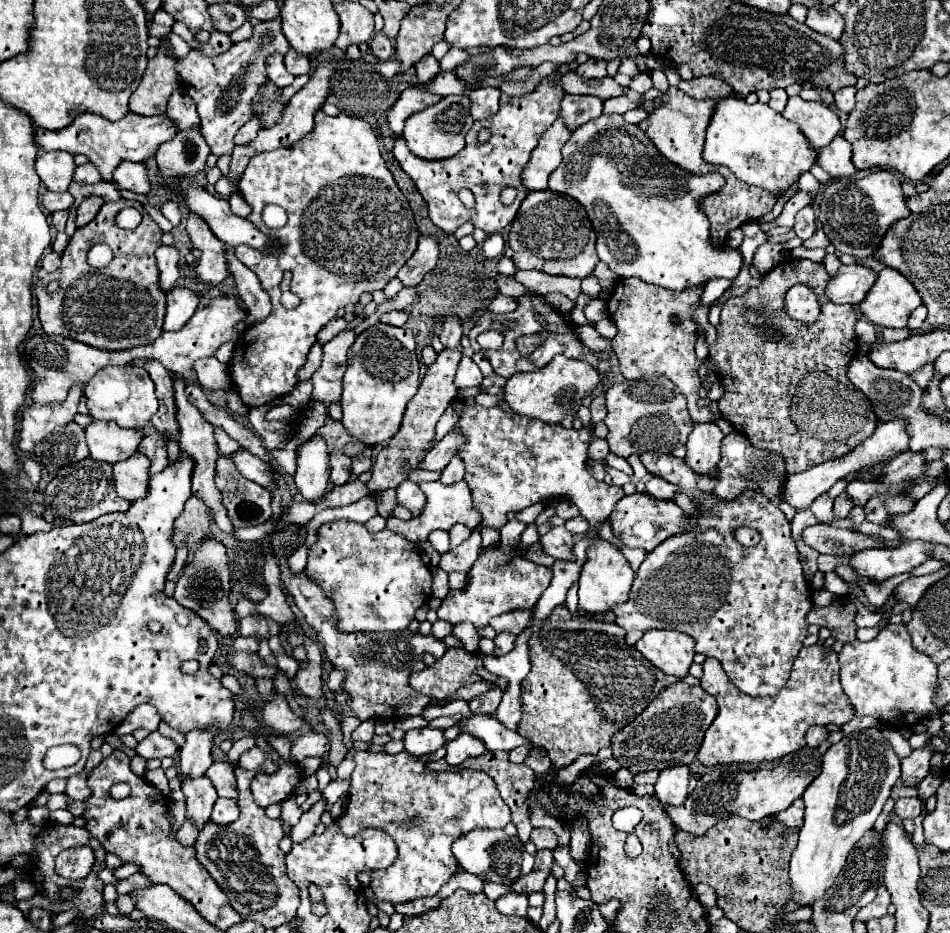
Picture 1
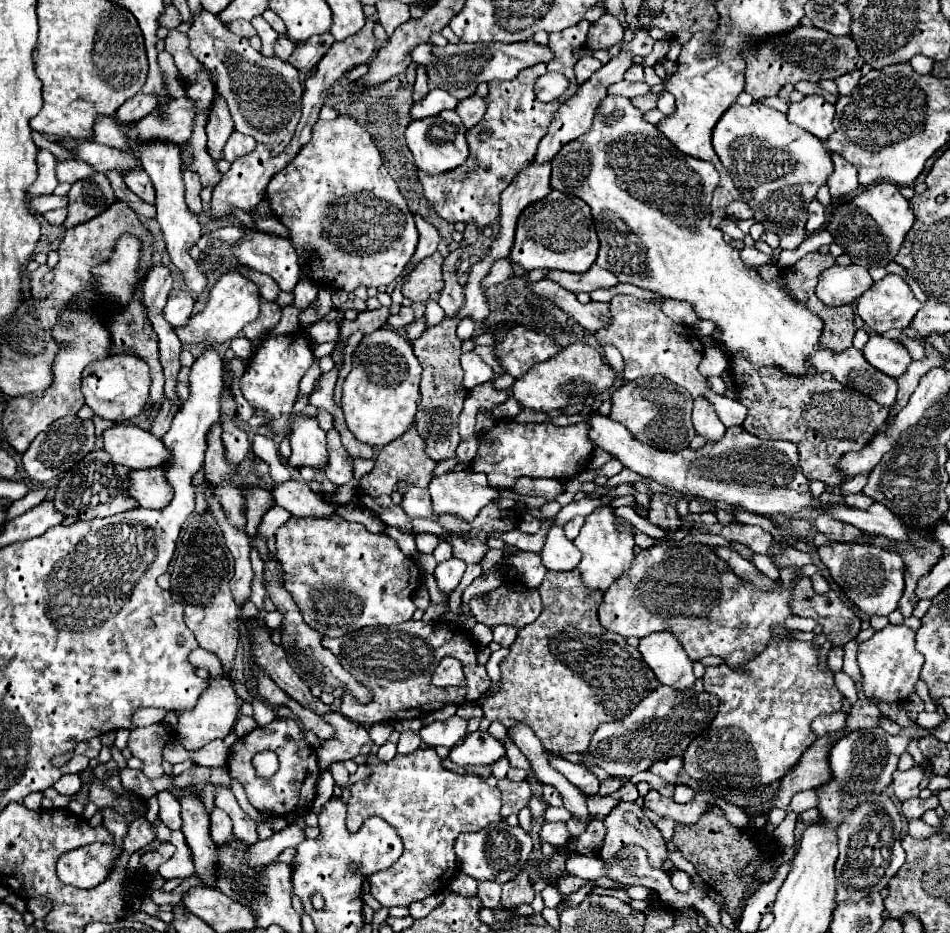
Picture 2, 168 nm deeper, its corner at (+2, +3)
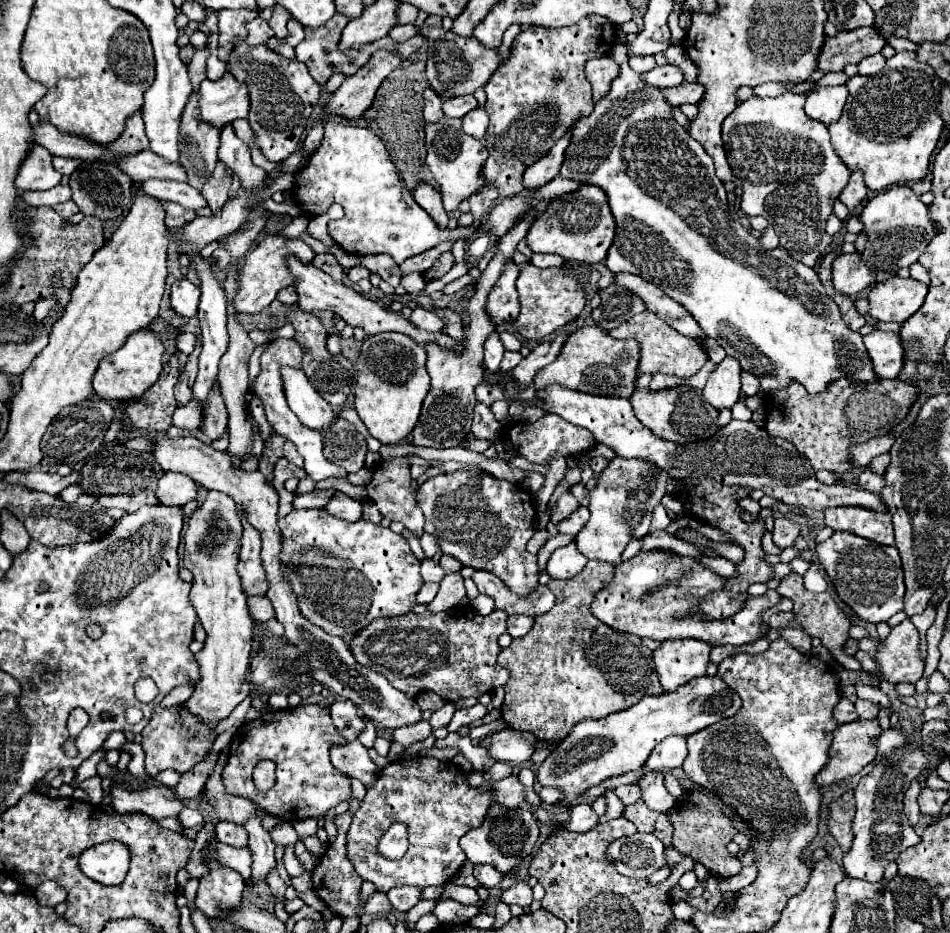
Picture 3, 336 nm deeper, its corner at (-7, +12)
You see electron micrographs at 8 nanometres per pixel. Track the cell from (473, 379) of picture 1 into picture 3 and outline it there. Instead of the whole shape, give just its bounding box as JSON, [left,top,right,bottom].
[483,331,505,371]

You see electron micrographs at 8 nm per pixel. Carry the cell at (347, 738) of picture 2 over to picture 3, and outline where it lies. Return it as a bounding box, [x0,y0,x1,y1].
[359,721,377,749]

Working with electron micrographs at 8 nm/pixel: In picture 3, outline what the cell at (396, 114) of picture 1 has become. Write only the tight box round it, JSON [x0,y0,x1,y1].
[443,95,479,117]

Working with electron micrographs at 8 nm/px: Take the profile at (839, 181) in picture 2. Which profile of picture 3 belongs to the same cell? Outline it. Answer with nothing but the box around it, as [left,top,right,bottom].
[841,171,867,211]

